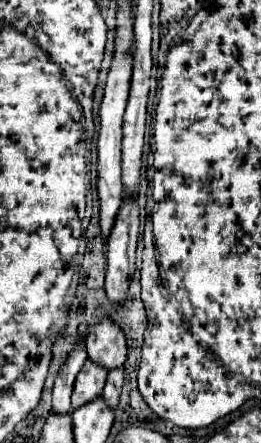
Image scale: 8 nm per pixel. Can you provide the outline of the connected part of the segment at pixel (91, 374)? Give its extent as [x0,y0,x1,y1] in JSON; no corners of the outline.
[72,361,106,409]

